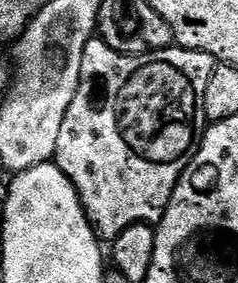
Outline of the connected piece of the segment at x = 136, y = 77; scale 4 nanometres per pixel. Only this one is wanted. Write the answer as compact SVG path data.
M92 38L85 46L85 54L81 58L81 82L77 86L77 94L73 94L73 102L65 114L65 122L61 122L61 135L57 137L57 150L53 163L64 172L77 190L88 222L104 241L114 241L116 236L120 236L125 229L134 224L158 225L159 220L165 214L169 206L169 198L181 174L193 162L203 136L207 133L209 121L205 114L205 86L209 86L209 78L213 74L216 63L215 57L207 52L191 52L188 48L178 46L162 48L144 56L126 56L113 50L105 41L98 38Z

